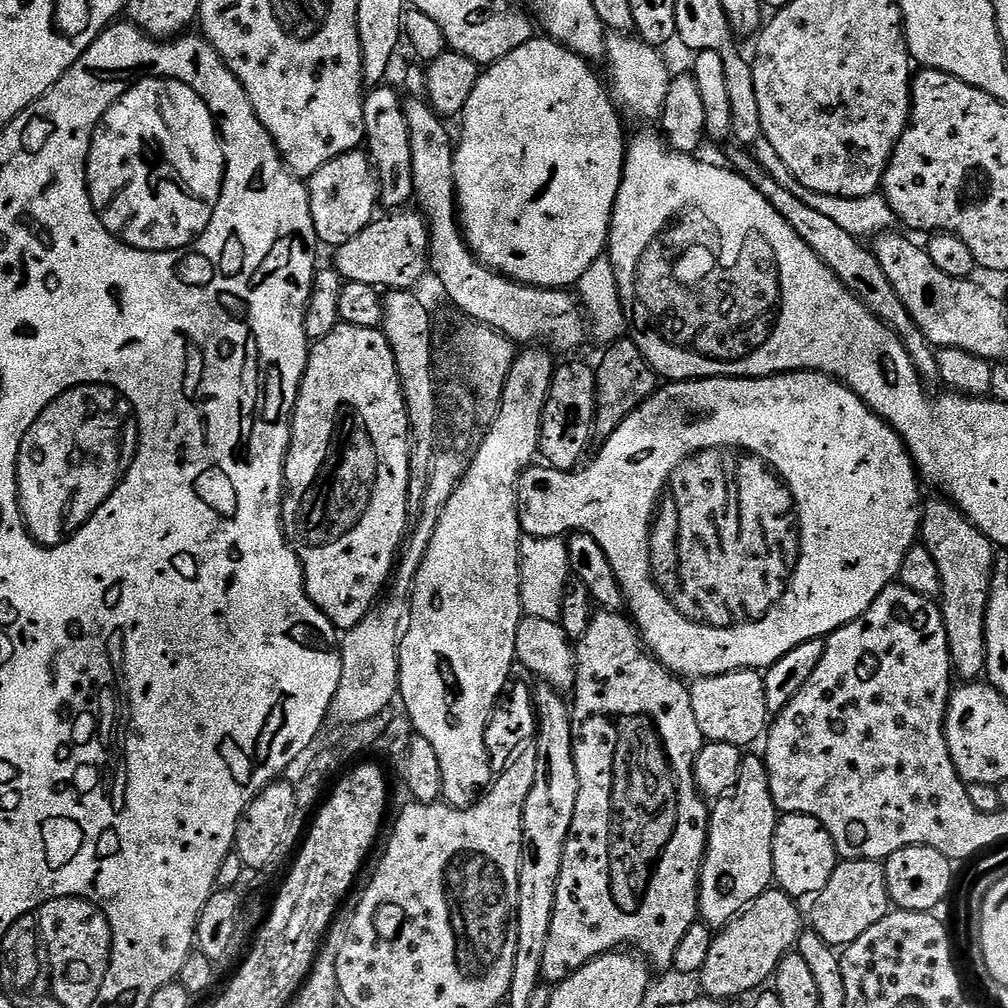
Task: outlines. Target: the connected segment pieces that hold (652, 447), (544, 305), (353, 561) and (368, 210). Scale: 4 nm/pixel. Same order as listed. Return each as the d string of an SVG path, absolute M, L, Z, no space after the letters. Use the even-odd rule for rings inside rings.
M782 372L775 376L759 378L713 376L699 380L668 382L657 387L651 396L644 399L601 444L604 445L601 446L600 453L592 461L590 461L591 459L587 461L587 464L589 463L588 468L586 464L579 470L556 476L559 471L557 468L533 466L527 468L520 475L516 482L516 509L520 519L521 533L524 533L527 528L532 528L532 484L544 484L544 488L540 488L540 492L548 492L548 496L552 496L552 492L556 492L556 504L560 504L562 510L560 516L561 530L565 534L585 532L590 534L590 538L594 538L594 542L598 542L598 546L602 546L602 550L614 570L614 578L618 578L618 586L624 595L627 611L630 613L636 627L640 629L640 635L644 637L645 644L668 667L670 672L678 677L687 678L689 681L745 670L767 670L782 658L786 658L786 654L790 654L790 650L802 646L802 642L827 638L842 626L854 622L872 605L874 598L878 598L878 594L882 594L882 590L886 590L889 584L899 577L902 562L909 550L912 549L912 545L917 543L920 534L920 517L922 515L921 481L918 479L916 465L912 462L912 456L908 452L908 447L904 444L904 439L882 417L874 414L874 410L870 410L870 406L866 406L866 402L862 402L862 398L858 398L858 394L854 394L854 390L850 390L832 376L827 376L825 372ZM707 448L726 448L759 456L780 475L781 480L784 481L784 485L787 486L792 495L796 522L800 533L800 557L796 559L796 568L792 572L792 579L788 581L788 589L784 591L784 597L770 610L771 615L764 620L764 623L753 624L752 627L733 628L731 631L712 631L710 628L696 627L696 624L689 623L690 618L674 607L672 599L666 595L663 589L657 586L656 579L652 577L652 563L650 562L652 522L658 511L658 505L663 497L664 490L668 487L668 480L672 477L672 471L683 460L695 456L697 452L705 452Z
M408 98L403 101L404 117L410 134L410 158L412 159L412 190L414 204L428 222L428 262L431 275L436 275L438 283L444 287L448 300L460 312L468 315L469 321L485 324L500 332L517 346L528 346L533 342L543 342L549 349L576 348L586 340L586 313L581 301L576 300L568 290L558 288L535 288L520 284L508 276L501 276L492 268L487 268L468 248L464 233L460 231L460 217L456 206L454 178L454 136L448 133L443 119L432 110L424 98Z
M343 322L336 325L326 338L315 341L308 354L308 369L300 383L300 393L296 399L296 409L292 415L292 441L286 454L284 463L284 536L288 540L300 565L304 568L304 588L308 597L326 614L328 621L336 625L337 629L347 630L358 626L362 618L366 618L373 611L374 605L381 599L386 585L394 572L394 565L398 559L402 545L406 540L406 533L410 528L408 515L408 415L406 402L400 385L398 366L394 360L394 350L390 342L384 337L380 328L363 328L350 326Z
M367 151L347 152L322 166L314 175L307 177L310 214L314 218L314 230L321 245L339 246L350 242L377 215L378 181Z

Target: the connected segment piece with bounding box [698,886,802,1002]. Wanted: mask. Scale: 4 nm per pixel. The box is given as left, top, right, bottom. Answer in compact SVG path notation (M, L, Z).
M773 886L719 929L713 935L710 954L706 954L706 962L698 973L698 980L704 987L701 988L703 995L727 1002L735 996L763 989L767 985L764 983L767 980L769 983L775 977L778 962L782 962L784 955L795 949L796 941L800 939L802 925L796 904L797 901L788 893Z

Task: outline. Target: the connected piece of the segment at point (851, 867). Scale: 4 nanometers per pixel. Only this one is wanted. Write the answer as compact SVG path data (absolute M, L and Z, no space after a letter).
M841 859L834 874L830 874L830 882L826 882L823 890L816 893L811 904L811 931L817 932L827 944L837 950L847 948L862 938L862 934L866 934L874 922L882 922L882 918L890 911L883 863L878 860Z

